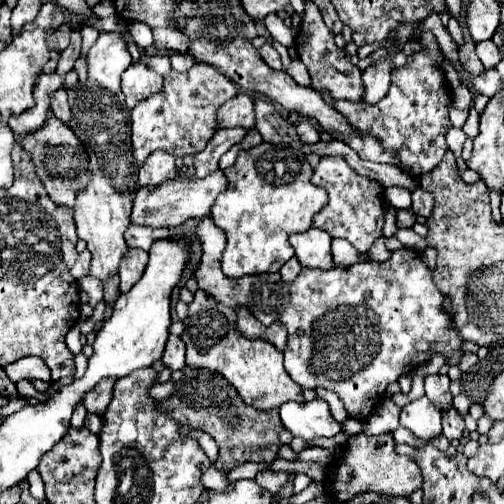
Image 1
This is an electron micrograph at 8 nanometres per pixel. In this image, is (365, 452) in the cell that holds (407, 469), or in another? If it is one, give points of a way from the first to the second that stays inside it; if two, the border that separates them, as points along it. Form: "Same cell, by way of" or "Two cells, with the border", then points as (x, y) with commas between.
Same cell, by way of (386, 467)

